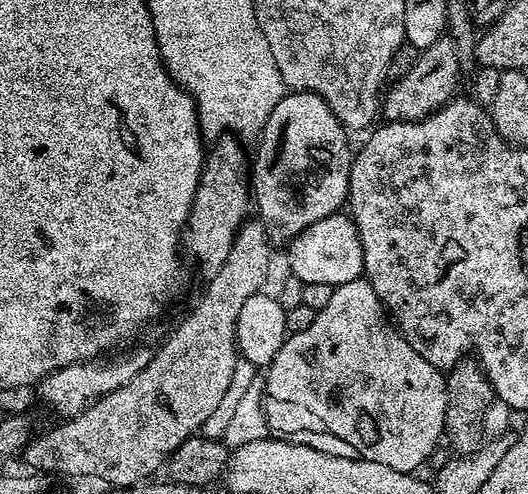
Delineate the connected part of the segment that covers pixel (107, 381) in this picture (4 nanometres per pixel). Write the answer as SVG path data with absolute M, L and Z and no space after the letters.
M134 348L131 352L121 352L117 353L119 356L115 360L110 360L107 364L98 364L102 362L94 360L83 360L80 364L56 370L38 381L36 391L42 395L42 400L48 407L55 408L59 412L59 417L79 416L89 404L93 404L101 396L107 396L112 390L120 390L120 386L124 386L124 382L128 382L133 376L140 374L140 370L144 370L144 366L148 366L152 355L151 349L146 348Z

